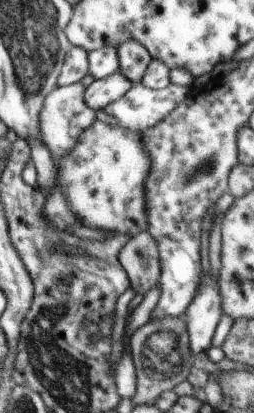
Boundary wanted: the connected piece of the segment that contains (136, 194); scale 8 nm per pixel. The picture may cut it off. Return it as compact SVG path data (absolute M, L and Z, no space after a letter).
M96 119L91 127L81 133L77 145L65 157L59 159L58 184L81 225L135 237L137 233L147 231L149 227L148 208L145 207L145 181L149 179L149 171L153 171L153 159L145 149L141 131L123 129Z

